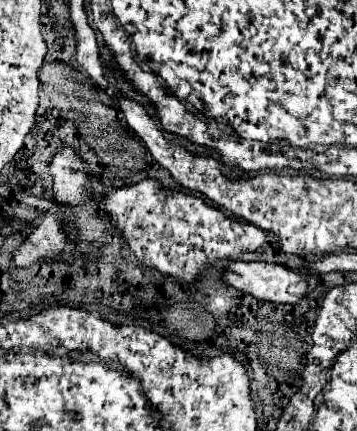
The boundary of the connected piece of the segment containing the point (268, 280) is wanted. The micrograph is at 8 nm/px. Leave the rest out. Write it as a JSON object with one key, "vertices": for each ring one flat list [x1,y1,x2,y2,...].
{"vertices":[[231,261,227,265,225,283,255,295,263,301,273,303,299,303,301,297,289,295,287,287,299,283,305,277,305,273,297,269,289,269,279,263,243,263,243,261]]}

